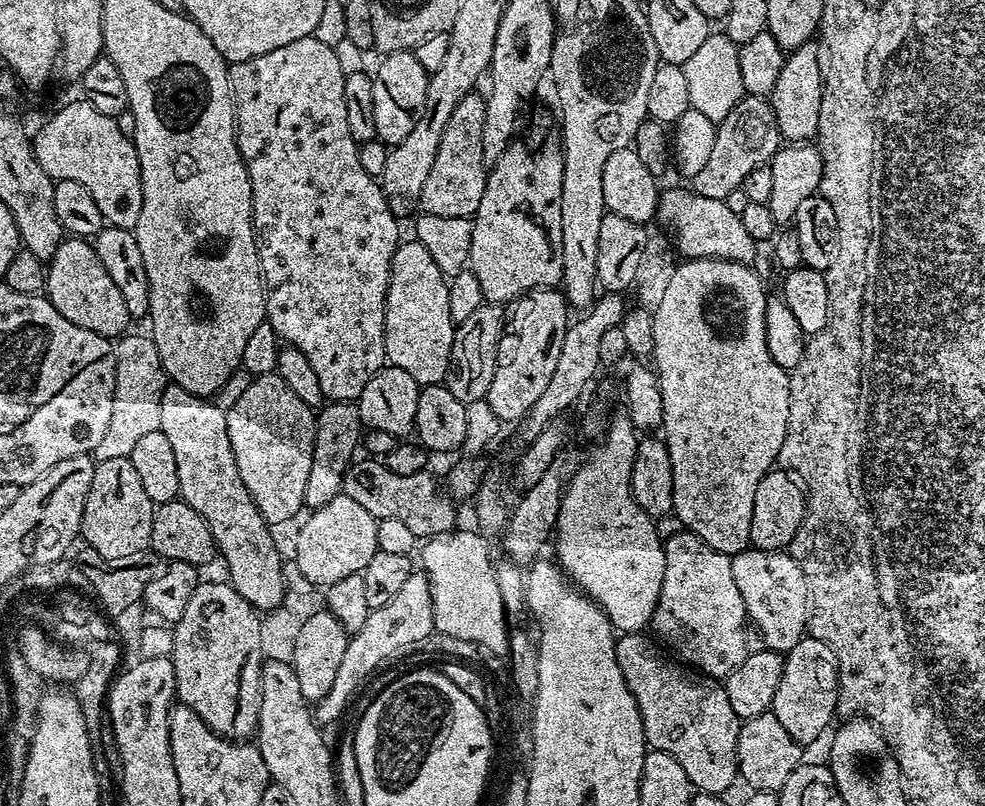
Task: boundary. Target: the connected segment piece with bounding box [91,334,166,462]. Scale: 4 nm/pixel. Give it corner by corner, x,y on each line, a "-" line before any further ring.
125,334
115,341
116,377
114,378
114,406
110,410
110,427
102,437
102,442
94,446
91,455
99,462
110,462
110,458
128,458
130,450
146,434
160,431
162,422
162,394
166,377
162,358
155,350
150,350
147,335

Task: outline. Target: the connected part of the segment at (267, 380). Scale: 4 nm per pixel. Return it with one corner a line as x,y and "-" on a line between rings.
272,372
252,379
250,387
242,393
242,398
238,398
238,402
234,402
234,406
226,413
226,426
228,427
230,446
234,450
234,462
238,462
238,474
242,474
242,482
246,482
246,490
250,490
250,494
254,498
254,506
258,506
258,510
266,523
270,526
277,526
276,524
284,524
287,520
294,519
296,515
299,517
301,515
300,508
303,509
305,507
306,478
310,478
310,462
314,458
316,417
313,409
309,408
306,402
302,402
302,398
298,398
298,394
294,394
294,390
290,390
290,386
286,386
286,382
282,382
280,376

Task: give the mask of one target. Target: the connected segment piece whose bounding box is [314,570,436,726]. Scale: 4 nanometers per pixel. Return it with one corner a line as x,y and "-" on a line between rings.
413,570
410,578
402,585
402,591
395,598
390,598
386,606
378,606
369,611
362,630
351,633
346,646
346,654
342,654
342,662
338,665
338,674
334,677
334,686
330,686
330,694
315,705
314,715
321,725
335,725
344,715
344,709
353,703
356,691
375,674
384,668
388,660
400,660
408,656
428,635
433,635
434,606
430,594
430,582
423,571

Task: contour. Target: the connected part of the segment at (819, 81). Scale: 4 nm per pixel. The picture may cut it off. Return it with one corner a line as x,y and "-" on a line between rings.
809,42
791,49
785,55
784,65
778,74
770,103
778,122
781,137
788,142
812,142
816,140
818,114
822,114
822,90
824,89
824,66
819,43

